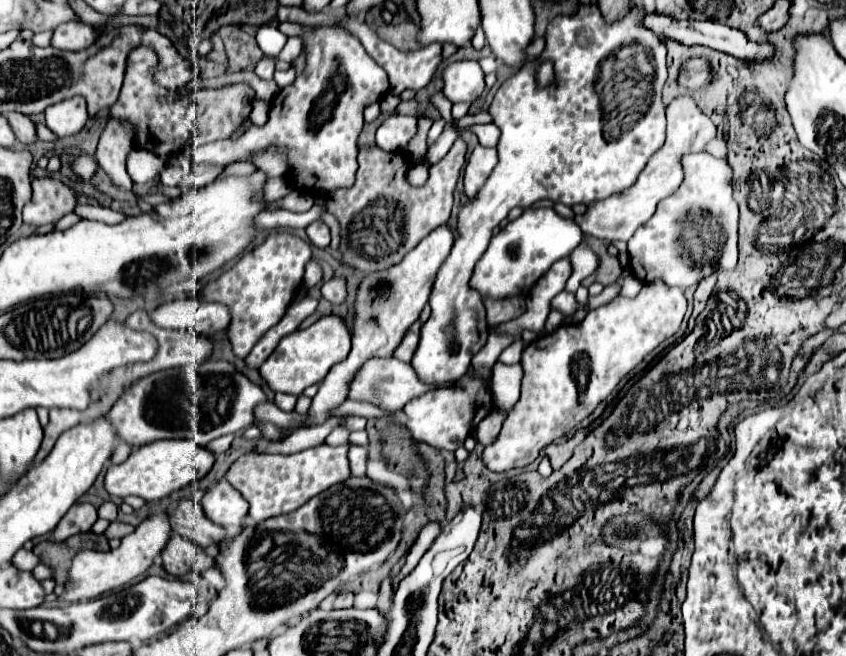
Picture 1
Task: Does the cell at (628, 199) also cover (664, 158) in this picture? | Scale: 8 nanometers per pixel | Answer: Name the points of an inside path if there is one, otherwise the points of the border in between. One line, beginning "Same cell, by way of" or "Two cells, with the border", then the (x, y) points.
Same cell, by way of (639, 192)

